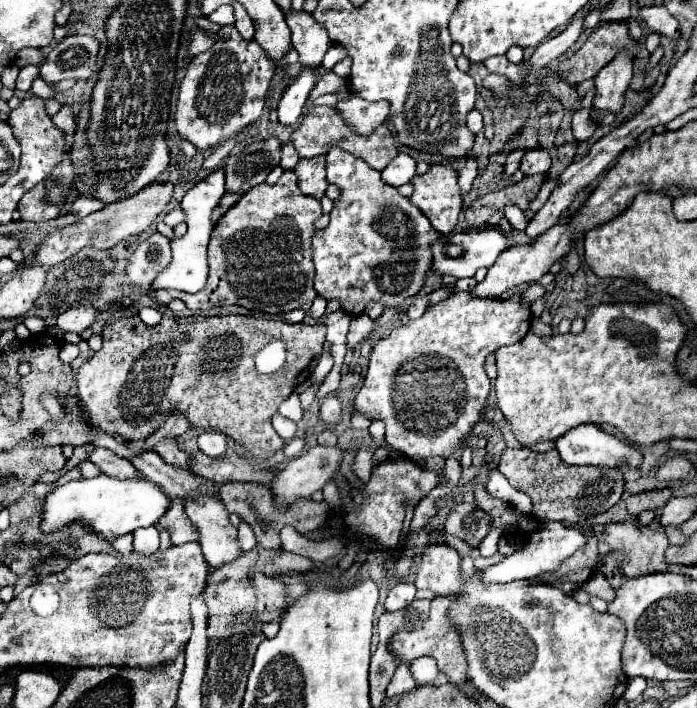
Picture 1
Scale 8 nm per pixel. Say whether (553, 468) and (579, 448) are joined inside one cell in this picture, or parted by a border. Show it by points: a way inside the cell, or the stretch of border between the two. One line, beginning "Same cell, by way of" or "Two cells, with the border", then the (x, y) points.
Two cells, with the border (556, 449), (559, 452), (560, 460), (563, 463), (565, 463), (565, 465), (588, 465), (600, 467), (614, 467), (621, 469)

